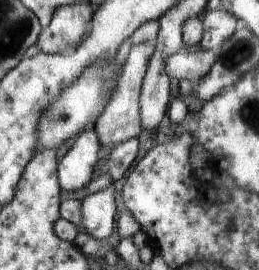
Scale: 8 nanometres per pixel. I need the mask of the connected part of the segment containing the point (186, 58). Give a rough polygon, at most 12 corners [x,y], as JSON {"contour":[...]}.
{"contour":[[186,49],[166,59],[166,75],[192,88],[220,53]]}

